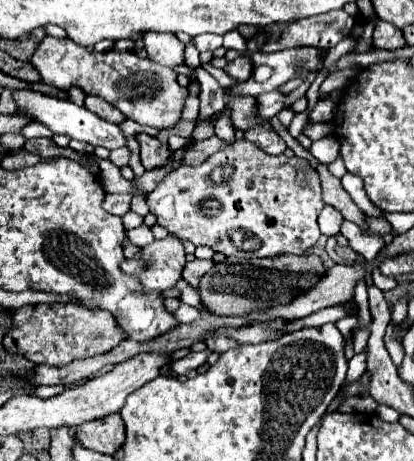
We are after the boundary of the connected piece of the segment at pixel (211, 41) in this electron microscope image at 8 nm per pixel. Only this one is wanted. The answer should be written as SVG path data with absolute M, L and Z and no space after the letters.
M203 33L203 35L197 35L195 39L195 47L197 51L215 51L217 47L223 45L223 37L221 35L211 35L211 33Z

